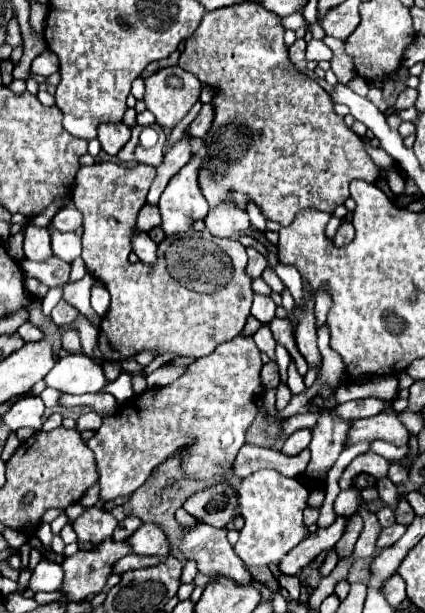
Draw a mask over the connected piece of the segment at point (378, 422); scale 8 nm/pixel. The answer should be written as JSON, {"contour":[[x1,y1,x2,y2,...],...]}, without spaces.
{"contour":[[389,412,389,414,377,414,371,418,355,420,353,430,349,432,349,444,359,440,367,440,367,442,387,440,397,446,403,446,409,440,409,432,403,426,403,422,399,422,399,414]]}

